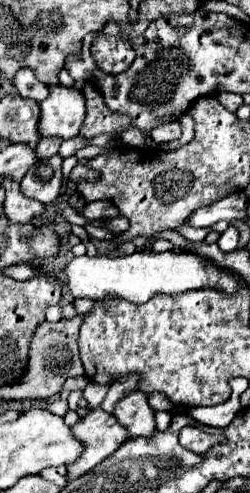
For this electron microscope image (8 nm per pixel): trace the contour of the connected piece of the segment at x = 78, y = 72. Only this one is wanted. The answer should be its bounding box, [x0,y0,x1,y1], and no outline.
[65,33,97,83]

